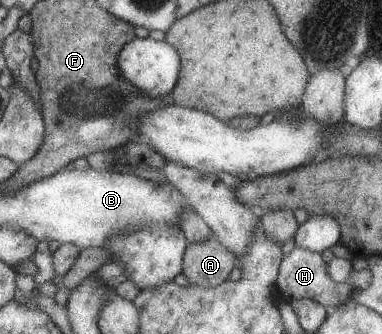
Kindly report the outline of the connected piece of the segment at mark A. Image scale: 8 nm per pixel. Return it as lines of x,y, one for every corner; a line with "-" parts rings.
217,237
203,244
193,244
187,250
184,264
184,274
188,277
191,285
202,286
203,288
219,288
232,278
233,271
242,266
239,256

